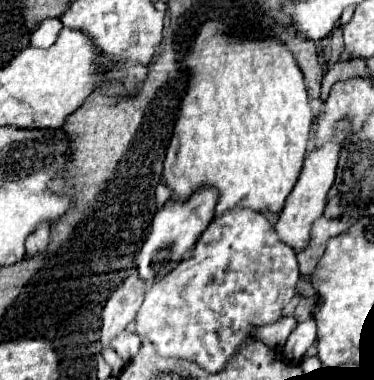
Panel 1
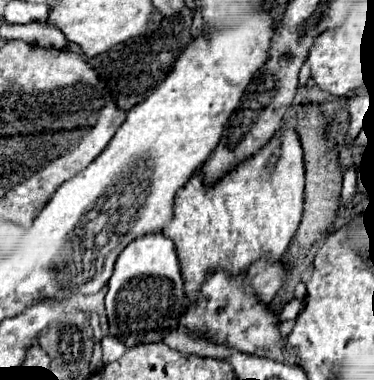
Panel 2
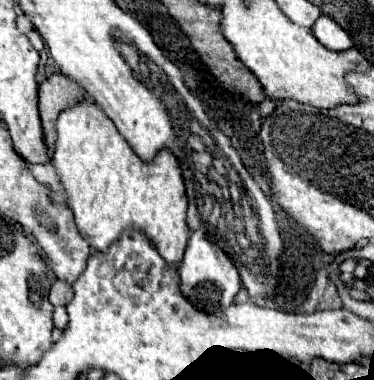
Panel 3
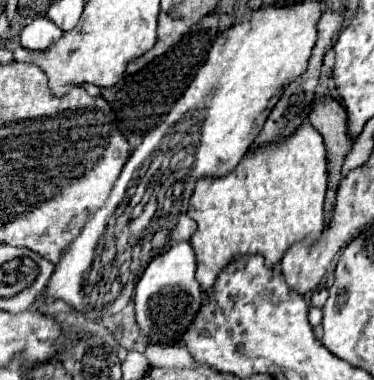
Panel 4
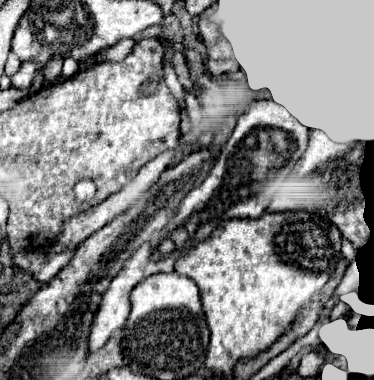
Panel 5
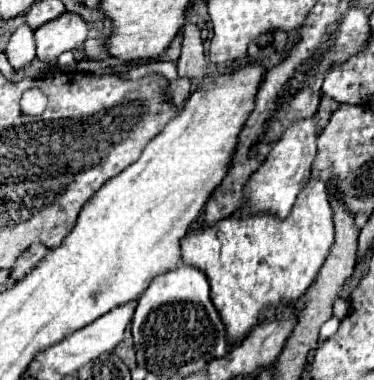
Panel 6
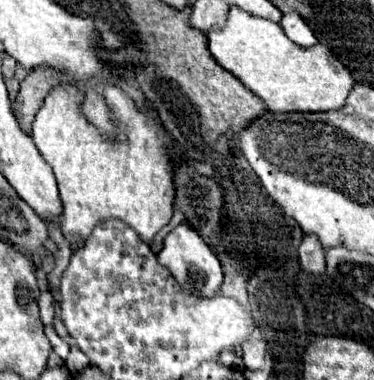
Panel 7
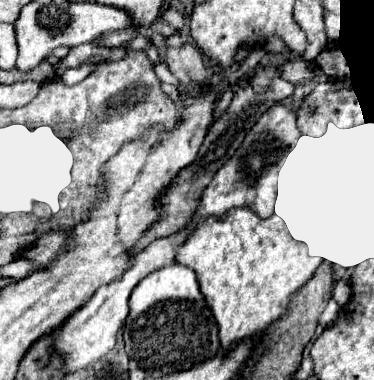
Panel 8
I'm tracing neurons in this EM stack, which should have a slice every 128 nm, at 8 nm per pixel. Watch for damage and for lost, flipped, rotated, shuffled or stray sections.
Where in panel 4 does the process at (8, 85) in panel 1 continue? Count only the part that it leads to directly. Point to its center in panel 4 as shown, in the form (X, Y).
(121, 23)

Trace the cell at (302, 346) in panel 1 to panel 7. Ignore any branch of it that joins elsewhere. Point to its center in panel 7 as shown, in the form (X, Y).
(61, 349)

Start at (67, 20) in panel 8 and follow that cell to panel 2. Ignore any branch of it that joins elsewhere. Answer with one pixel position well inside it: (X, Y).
(19, 12)

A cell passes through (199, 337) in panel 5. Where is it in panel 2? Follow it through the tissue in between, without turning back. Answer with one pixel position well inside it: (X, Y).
(145, 297)

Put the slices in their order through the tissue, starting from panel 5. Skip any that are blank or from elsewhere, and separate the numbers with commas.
5, 8, 6, 2, 4, 3, 7, 1

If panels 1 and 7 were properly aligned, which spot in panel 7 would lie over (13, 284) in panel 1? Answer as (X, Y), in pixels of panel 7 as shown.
(344, 278)

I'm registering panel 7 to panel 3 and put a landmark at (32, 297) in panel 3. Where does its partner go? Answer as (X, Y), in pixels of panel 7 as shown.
(18, 312)

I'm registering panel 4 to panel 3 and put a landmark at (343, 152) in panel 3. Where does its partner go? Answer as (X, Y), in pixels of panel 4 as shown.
(30, 152)

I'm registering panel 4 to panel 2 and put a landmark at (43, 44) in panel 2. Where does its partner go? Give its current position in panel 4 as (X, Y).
(61, 68)

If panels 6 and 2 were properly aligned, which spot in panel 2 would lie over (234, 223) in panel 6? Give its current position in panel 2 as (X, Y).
(210, 206)

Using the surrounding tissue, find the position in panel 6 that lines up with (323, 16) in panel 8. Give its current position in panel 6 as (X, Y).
(343, 31)

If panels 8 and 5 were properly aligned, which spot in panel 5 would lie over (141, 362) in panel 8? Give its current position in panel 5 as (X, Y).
(131, 361)

